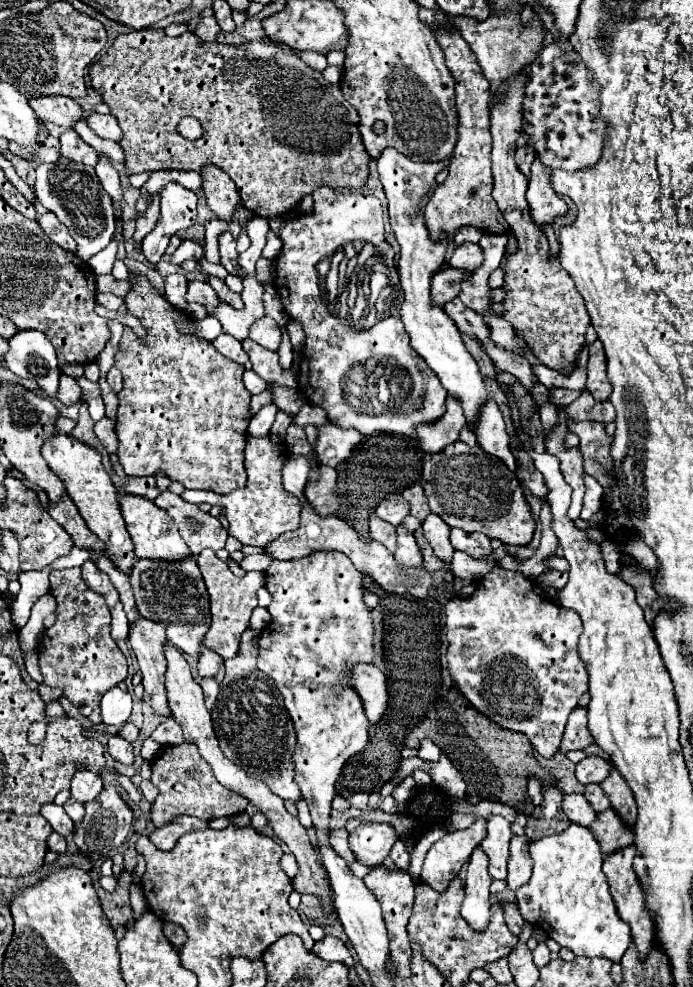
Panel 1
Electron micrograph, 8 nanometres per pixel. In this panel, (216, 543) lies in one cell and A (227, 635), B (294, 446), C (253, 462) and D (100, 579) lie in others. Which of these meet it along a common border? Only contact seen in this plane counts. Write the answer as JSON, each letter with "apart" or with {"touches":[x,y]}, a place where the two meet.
{"A":{"touches":[203,550]},"B":"apart","C":{"touches":[189,501]},"D":"apart"}

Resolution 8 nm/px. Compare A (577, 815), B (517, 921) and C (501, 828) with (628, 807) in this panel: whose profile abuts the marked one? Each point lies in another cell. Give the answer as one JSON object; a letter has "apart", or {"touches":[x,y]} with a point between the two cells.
{"A":"apart","B":"apart","C":"apart"}

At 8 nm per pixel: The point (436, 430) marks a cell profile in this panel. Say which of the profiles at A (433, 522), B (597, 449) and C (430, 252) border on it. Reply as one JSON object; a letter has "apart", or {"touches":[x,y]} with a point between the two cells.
{"A":"apart","B":"apart","C":{"touches":[461,407]}}

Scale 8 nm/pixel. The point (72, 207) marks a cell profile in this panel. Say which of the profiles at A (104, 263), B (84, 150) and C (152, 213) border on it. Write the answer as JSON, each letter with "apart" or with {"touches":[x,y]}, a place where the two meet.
{"A":{"touches":[101,250]},"B":{"touches":[77,162]},"C":"apart"}

